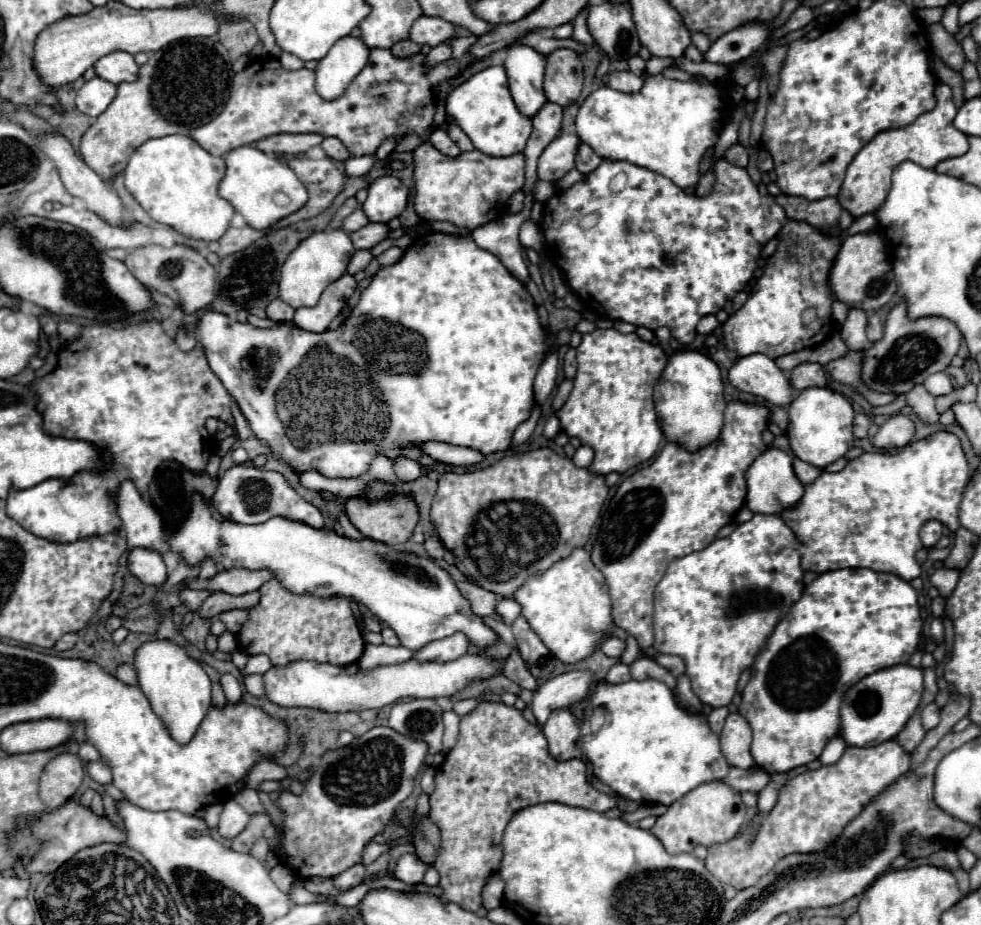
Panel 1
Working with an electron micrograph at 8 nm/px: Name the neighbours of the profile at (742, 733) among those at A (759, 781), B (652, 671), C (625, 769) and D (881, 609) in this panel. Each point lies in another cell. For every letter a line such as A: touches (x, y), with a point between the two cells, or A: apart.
A: touches (742, 768)
B: apart
C: touches (722, 751)
D: touches (751, 734)

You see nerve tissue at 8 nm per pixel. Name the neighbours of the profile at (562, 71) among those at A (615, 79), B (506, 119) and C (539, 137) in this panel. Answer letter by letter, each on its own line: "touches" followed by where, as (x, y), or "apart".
A: apart
B: apart
C: touches (556, 104)

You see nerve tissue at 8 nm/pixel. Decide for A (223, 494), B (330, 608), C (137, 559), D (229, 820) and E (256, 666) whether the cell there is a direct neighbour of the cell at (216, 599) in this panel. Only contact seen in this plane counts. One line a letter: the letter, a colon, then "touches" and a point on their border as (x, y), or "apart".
A: apart
B: touches (258, 601)
C: apart
D: apart
E: apart

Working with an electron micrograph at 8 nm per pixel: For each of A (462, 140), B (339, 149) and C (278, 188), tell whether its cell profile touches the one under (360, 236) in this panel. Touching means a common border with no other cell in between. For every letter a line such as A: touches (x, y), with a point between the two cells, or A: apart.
A: apart
B: apart
C: apart

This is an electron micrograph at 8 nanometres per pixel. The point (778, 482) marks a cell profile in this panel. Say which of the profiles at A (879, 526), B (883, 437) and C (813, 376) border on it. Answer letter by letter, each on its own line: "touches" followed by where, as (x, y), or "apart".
A: touches (796, 505)
B: apart
C: apart

